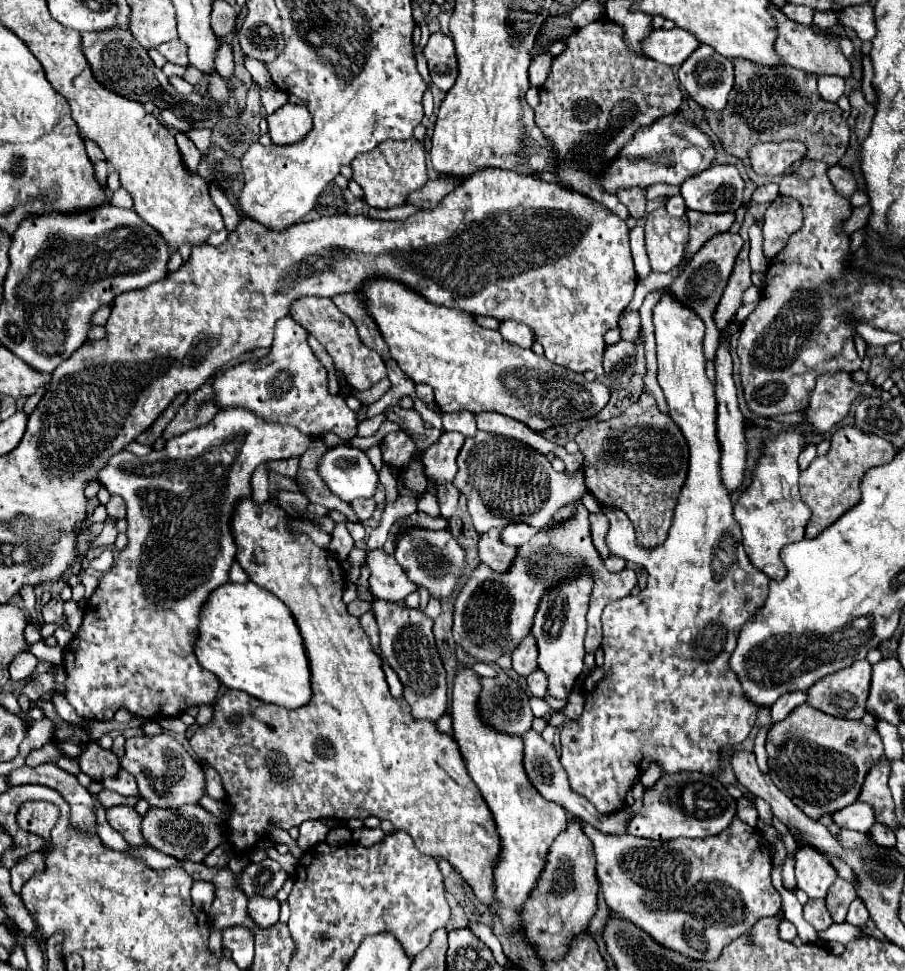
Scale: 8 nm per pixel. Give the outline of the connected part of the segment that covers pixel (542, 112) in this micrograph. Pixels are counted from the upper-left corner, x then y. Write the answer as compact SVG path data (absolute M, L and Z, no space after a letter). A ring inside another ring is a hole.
M600 19L594 21L578 31L574 31L568 41L566 41L566 51L552 61L550 75L540 89L540 105L534 109L536 113L536 123L544 131L544 135L552 141L554 145L554 155L556 155L556 175L570 183L574 191L592 197L594 201L602 203L608 207L612 213L616 213L620 219L628 219L628 209L622 205L614 195L608 195L600 189L598 177L604 171L604 167L618 157L620 149L624 147L626 141L632 139L634 131L640 127L650 125L654 119L662 115L674 113L684 95L682 89L672 83L672 69L666 65L656 65L652 59L640 57L640 55L630 55L630 49L624 43L622 27L616 27L610 19ZM630 73L642 73L640 79L630 81Z

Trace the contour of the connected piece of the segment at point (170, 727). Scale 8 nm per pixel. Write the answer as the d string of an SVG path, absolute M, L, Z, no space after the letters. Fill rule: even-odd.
M162 718L157 720L164 730L185 734L187 726L179 718Z

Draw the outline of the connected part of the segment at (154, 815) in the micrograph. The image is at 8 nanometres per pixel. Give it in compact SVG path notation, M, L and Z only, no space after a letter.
M150 807L142 819L142 833L150 847L172 855L176 859L188 861L202 861L212 849L216 849L224 841L224 825L222 821L208 813L206 809L198 807L178 807L178 811Z

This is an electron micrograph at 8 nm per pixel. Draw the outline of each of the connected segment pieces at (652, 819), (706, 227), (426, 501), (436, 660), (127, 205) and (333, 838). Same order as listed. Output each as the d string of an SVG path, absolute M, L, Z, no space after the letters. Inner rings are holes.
M684 771L674 775L662 773L652 789L644 789L642 809L632 815L630 827L626 827L626 831L630 835L646 839L698 839L718 835L730 825L734 817L736 801L726 793L724 785L718 779L702 775L698 771Z
M688 211L686 213L688 223L690 223L690 241L686 245L686 255L684 259L690 261L692 255L714 235L718 233L726 233L730 229L730 225L736 219L736 211L728 211L728 213L696 213L696 211Z
M424 493L418 499L418 511L426 513L426 515L440 515L440 511L438 511L438 497L430 495L430 493Z
M374 601L372 611L380 629L380 651L388 665L398 673L404 685L404 699L412 707L412 715L416 719L438 721L446 713L446 671L442 667L442 659L438 655L434 635L432 635L432 619L426 617L420 609L398 607L396 603Z
M118 189L118 191L112 195L110 203L112 203L112 205L118 205L118 207L122 207L122 209L132 209L130 193L128 193L128 191L124 191L124 189Z
M342 825L342 827L336 827L336 829L332 829L332 831L328 833L326 843L330 843L330 845L342 845L342 843L352 841L352 837L350 837L350 835L352 835L352 833L350 833L350 829L348 829L346 825Z

